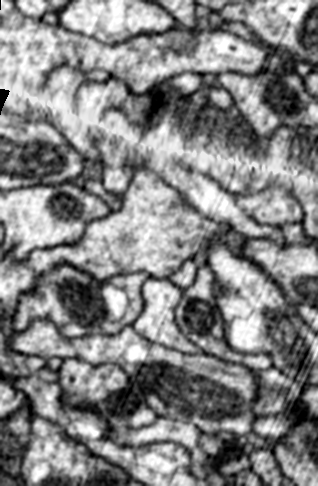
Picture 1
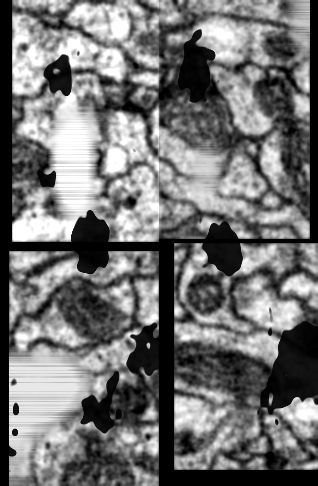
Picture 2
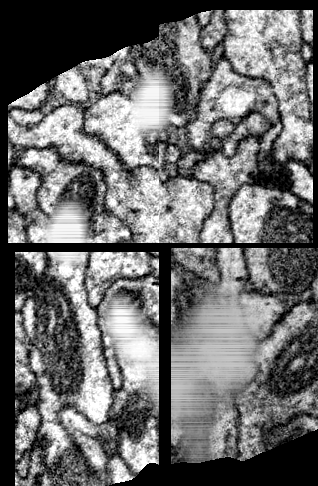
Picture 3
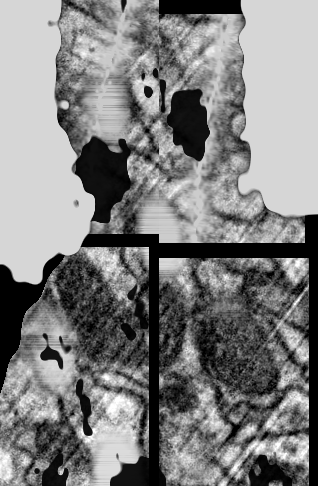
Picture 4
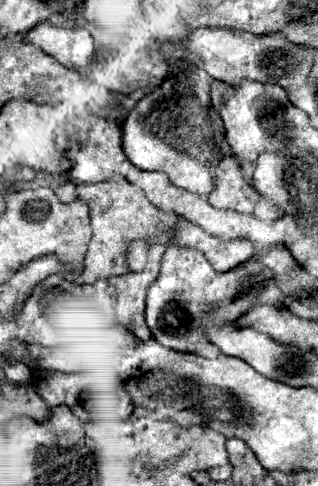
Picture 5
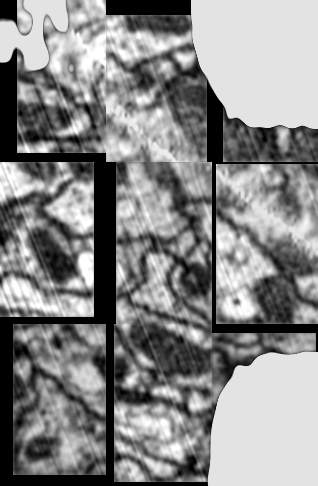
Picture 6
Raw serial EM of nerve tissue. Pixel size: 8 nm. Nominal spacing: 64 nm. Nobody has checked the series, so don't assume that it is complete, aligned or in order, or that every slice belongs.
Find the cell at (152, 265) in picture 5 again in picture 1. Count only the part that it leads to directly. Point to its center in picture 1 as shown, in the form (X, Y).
(157, 324)

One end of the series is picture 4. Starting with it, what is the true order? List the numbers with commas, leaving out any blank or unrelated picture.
4, 6, 1, 3, 2, 5

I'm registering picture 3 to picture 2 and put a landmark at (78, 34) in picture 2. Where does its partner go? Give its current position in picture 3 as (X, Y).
(308, 86)

